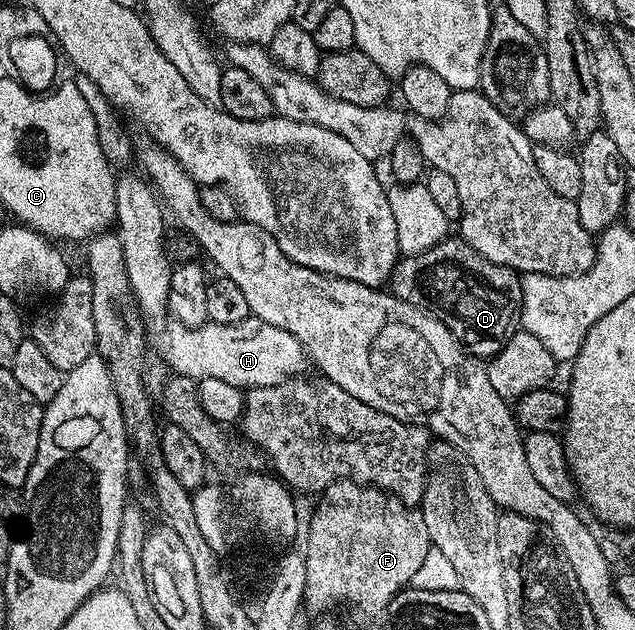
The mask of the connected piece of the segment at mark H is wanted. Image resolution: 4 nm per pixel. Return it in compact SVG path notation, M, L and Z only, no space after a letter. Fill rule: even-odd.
M252 317L238 323L206 321L198 327L173 325L165 343L165 359L172 374L198 381L227 381L227 385L242 389L279 385L286 379L300 376L305 363L307 367L304 349L287 329L275 329L275 325L267 325L267 321Z

